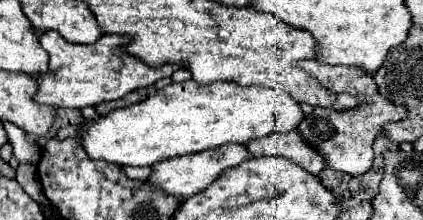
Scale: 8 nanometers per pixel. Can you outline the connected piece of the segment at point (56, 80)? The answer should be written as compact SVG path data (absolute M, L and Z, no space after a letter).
M44 31L40 37L40 43L50 55L50 71L54 73L36 75L38 91L34 95L34 101L50 107L72 107L72 109L82 109L88 105L94 107L104 101L120 99L134 89L154 85L158 79L170 77L176 69L180 69L178 63L174 65L166 63L154 69L142 63L140 59L134 59L122 53L122 45L128 43L128 39L118 35L104 35L92 45L74 45L74 43L68 43L58 31Z

